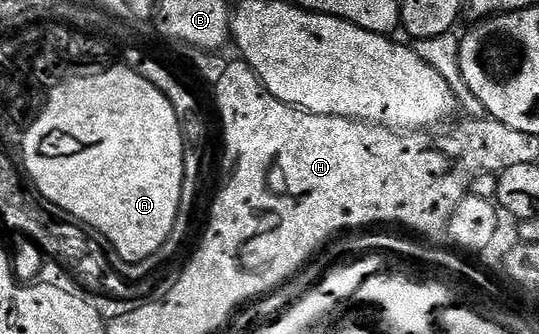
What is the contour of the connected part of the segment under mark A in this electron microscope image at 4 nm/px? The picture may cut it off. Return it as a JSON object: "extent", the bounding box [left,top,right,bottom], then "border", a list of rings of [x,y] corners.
{"extent":[23,66,185,265],"border":[[[132,66],[125,71],[113,71],[113,75],[101,75],[101,79],[81,79],[78,83],[68,83],[65,87],[57,87],[57,91],[53,91],[53,99],[49,99],[49,111],[45,111],[41,123],[37,123],[37,127],[33,127],[33,132],[29,135],[29,143],[25,143],[25,155],[29,155],[29,163],[23,168],[23,171],[28,182],[35,188],[36,194],[44,202],[58,207],[62,211],[75,213],[75,217],[79,217],[91,229],[97,229],[99,234],[107,237],[107,241],[112,247],[112,254],[122,264],[137,263],[133,265],[141,265],[152,260],[156,256],[153,254],[172,237],[173,226],[177,223],[177,214],[183,210],[181,201],[183,177],[185,176],[183,133],[179,125],[179,117],[175,113],[171,101],[167,101],[164,93],[155,89],[155,85],[151,85],[151,81],[144,79]]]}

